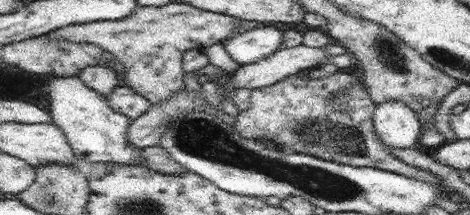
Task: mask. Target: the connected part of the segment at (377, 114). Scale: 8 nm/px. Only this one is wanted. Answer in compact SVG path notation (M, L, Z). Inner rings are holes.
M400 100L376 104L372 120L378 140L388 148L416 148L424 132L416 116L418 114Z

